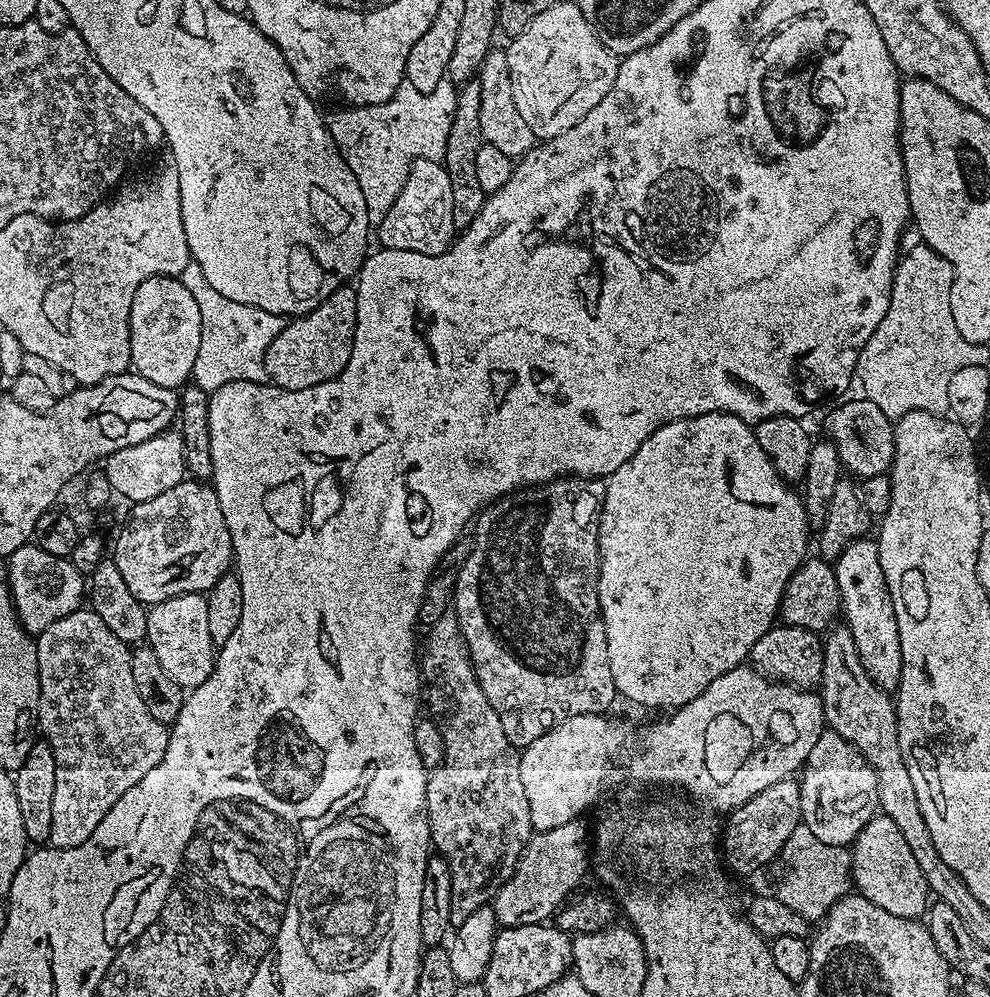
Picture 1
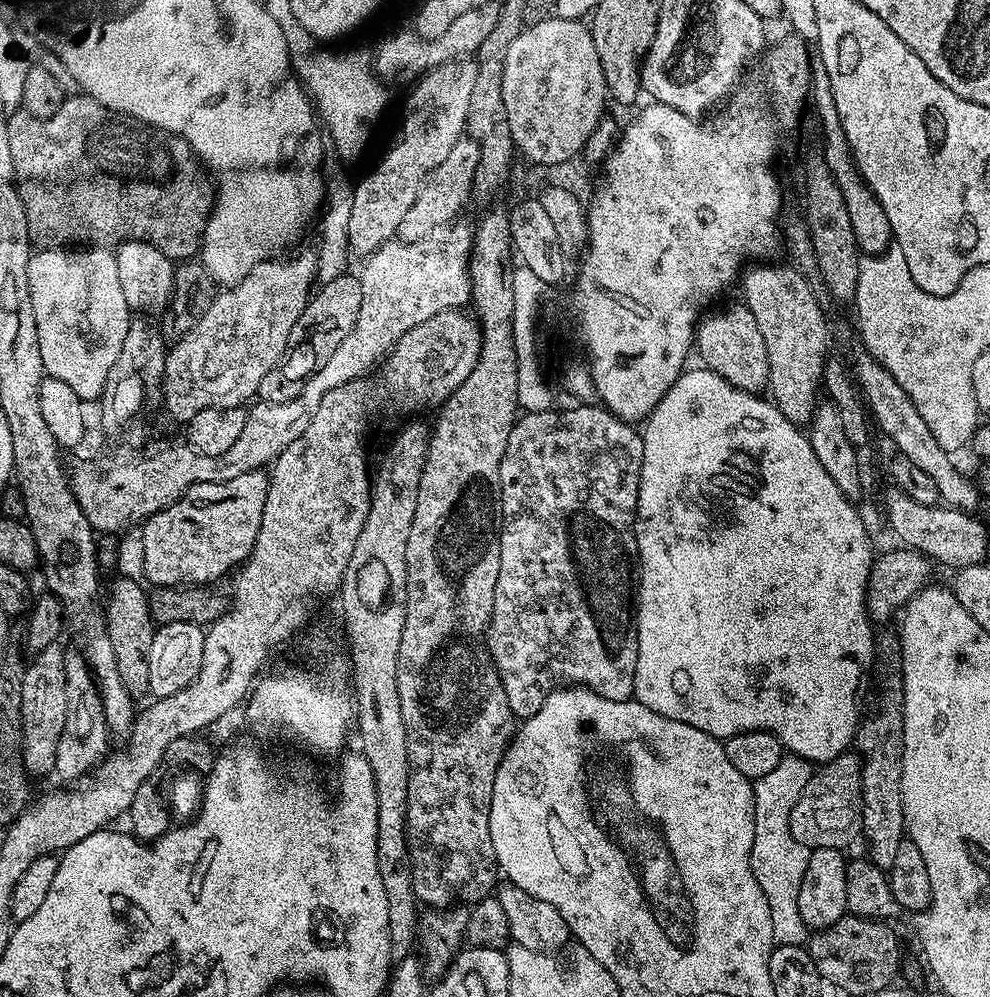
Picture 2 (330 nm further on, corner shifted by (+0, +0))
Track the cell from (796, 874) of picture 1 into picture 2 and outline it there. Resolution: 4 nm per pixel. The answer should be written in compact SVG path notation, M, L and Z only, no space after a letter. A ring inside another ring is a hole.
M785 754L782 762L770 770L770 774L762 774L752 785L754 794L754 846L750 850L750 866L754 870L754 878L758 878L758 886L762 886L762 894L766 894L766 906L770 906L770 926L774 926L776 944L799 944L807 941L810 930L802 922L802 914L798 914L798 890L802 886L802 878L810 862L810 850L790 834L790 810L794 802L802 794L804 784L810 782L814 764L811 760L803 760L801 756Z

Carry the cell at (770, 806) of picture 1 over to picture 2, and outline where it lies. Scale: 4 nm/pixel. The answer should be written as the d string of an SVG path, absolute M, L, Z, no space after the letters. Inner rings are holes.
M849 750L838 758L819 765L813 771L810 782L804 784L798 802L790 810L790 834L802 842L809 850L813 848L838 848L847 849L847 844L852 844L862 832L862 786L860 785L860 758L855 751Z

